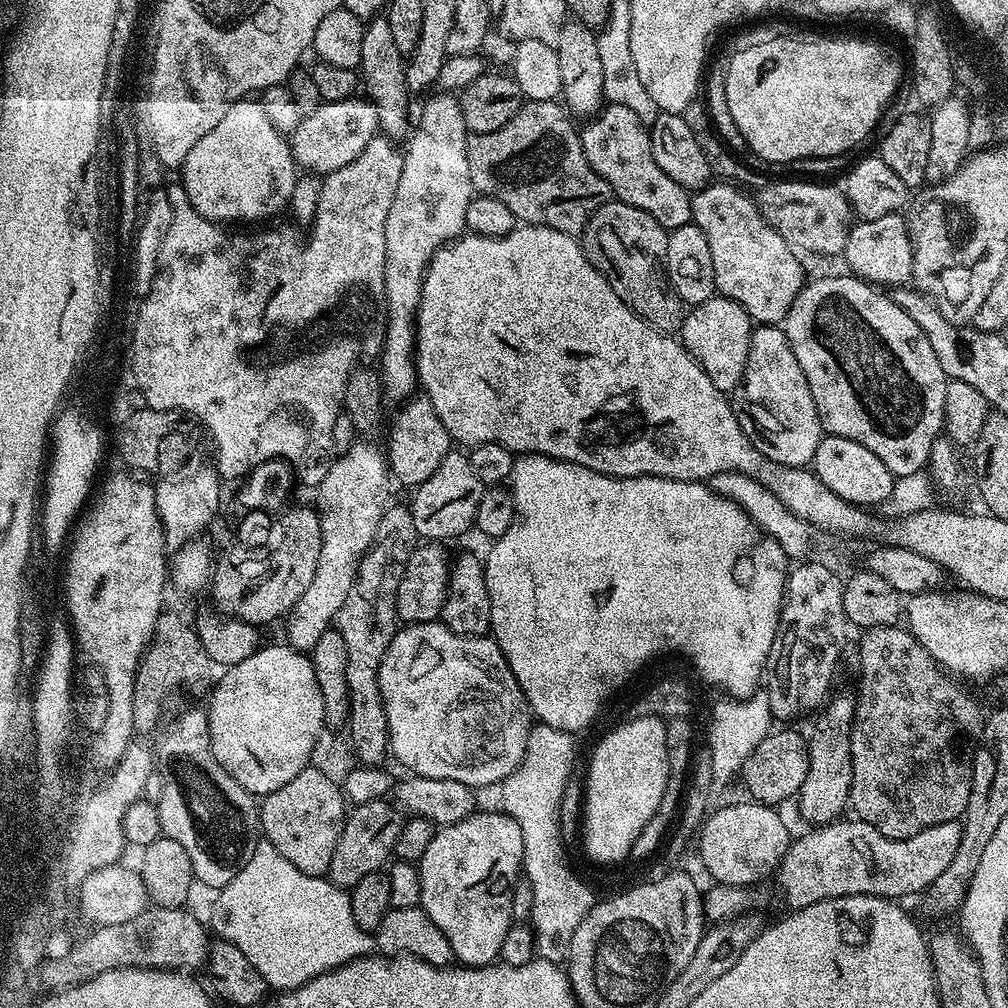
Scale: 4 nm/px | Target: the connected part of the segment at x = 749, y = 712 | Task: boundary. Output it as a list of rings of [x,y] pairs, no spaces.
[[[759,688],[748,697],[722,696],[719,698],[720,700],[713,706],[710,714],[708,740],[706,740],[712,764],[708,805],[713,809],[743,803],[743,785],[738,782],[732,784],[732,782],[734,778],[737,779],[748,756],[771,733],[774,726],[767,689]]]

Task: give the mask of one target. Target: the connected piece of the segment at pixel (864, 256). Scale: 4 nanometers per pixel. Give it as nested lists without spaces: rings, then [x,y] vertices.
[[[900,212],[882,214],[882,218],[853,223],[846,238],[842,260],[848,263],[847,271],[872,282],[885,280],[888,286],[904,286],[911,281],[914,254],[908,233],[908,221]]]

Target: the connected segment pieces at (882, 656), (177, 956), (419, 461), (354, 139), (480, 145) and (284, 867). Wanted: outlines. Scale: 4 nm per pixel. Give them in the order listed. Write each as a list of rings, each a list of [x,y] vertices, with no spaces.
[[[907,627],[869,628],[861,636],[864,637],[860,640],[860,653],[856,656],[856,668],[860,671],[860,689],[855,689],[854,692],[856,713],[854,714],[852,737],[850,738],[850,754],[852,755],[851,799],[854,801],[854,808],[856,804],[855,815],[870,826],[874,826],[874,830],[878,830],[895,840],[910,838],[914,834],[918,834],[930,826],[938,826],[942,822],[960,820],[970,798],[974,745],[979,741],[982,731],[982,712],[980,716],[979,706],[955,684],[957,681],[937,664],[934,657],[914,639]]]
[[[150,906],[138,914],[138,918],[130,918],[130,922],[93,927],[89,936],[71,945],[68,960],[59,960],[59,963],[47,964],[38,970],[40,984],[63,989],[69,981],[86,982],[115,968],[167,968],[169,972],[195,973],[195,968],[203,969],[208,962],[209,929],[204,929],[199,918],[188,911],[187,907]]]
[[[423,394],[413,395],[399,405],[400,413],[392,420],[392,429],[388,432],[386,455],[391,475],[400,484],[415,486],[426,482],[434,470],[438,470],[438,462],[446,458],[454,441],[448,435],[446,426],[442,426],[442,418],[434,410],[434,406]]]
[[[330,100],[319,103],[301,119],[290,134],[290,147],[301,169],[323,178],[334,170],[342,170],[342,166],[350,166],[358,154],[369,151],[379,132],[378,114],[371,100]]]
[[[529,100],[520,105],[518,114],[514,114],[514,118],[510,118],[502,130],[473,135],[468,142],[473,189],[479,195],[502,202],[502,206],[506,206],[517,221],[546,226],[579,237],[592,215],[613,199],[613,194],[605,180],[592,169],[590,162],[586,162],[577,125],[571,122],[569,113],[556,100]]]
[[[267,842],[257,843],[250,862],[246,862],[246,866],[242,866],[242,870],[237,876],[230,878],[230,882],[225,888],[219,889],[217,896],[220,897],[217,898],[216,905],[212,908],[213,925],[211,924],[214,932],[214,927],[216,927],[217,933],[215,932],[215,935],[221,940],[228,940],[234,946],[238,946],[238,950],[242,950],[242,954],[246,954],[246,958],[250,958],[250,966],[254,966],[254,970],[258,970],[258,974],[262,974],[262,978],[268,983],[269,989],[291,990],[297,988],[330,970],[334,970],[338,966],[342,966],[346,962],[357,960],[363,956],[371,956],[377,951],[375,935],[363,932],[358,926],[358,922],[354,922],[354,910],[350,910],[349,889],[340,888],[327,878],[308,876],[302,870],[298,870],[298,866],[294,866],[294,862],[282,858],[282,854],[278,854],[278,850],[273,844]]]

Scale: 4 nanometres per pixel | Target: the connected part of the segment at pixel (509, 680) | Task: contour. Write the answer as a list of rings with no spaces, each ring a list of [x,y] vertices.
[[[443,622],[404,624],[394,634],[382,666],[378,686],[386,710],[390,752],[409,773],[435,780],[462,782],[481,790],[499,785],[522,762],[530,727],[530,709],[518,682],[491,635],[454,634]]]

